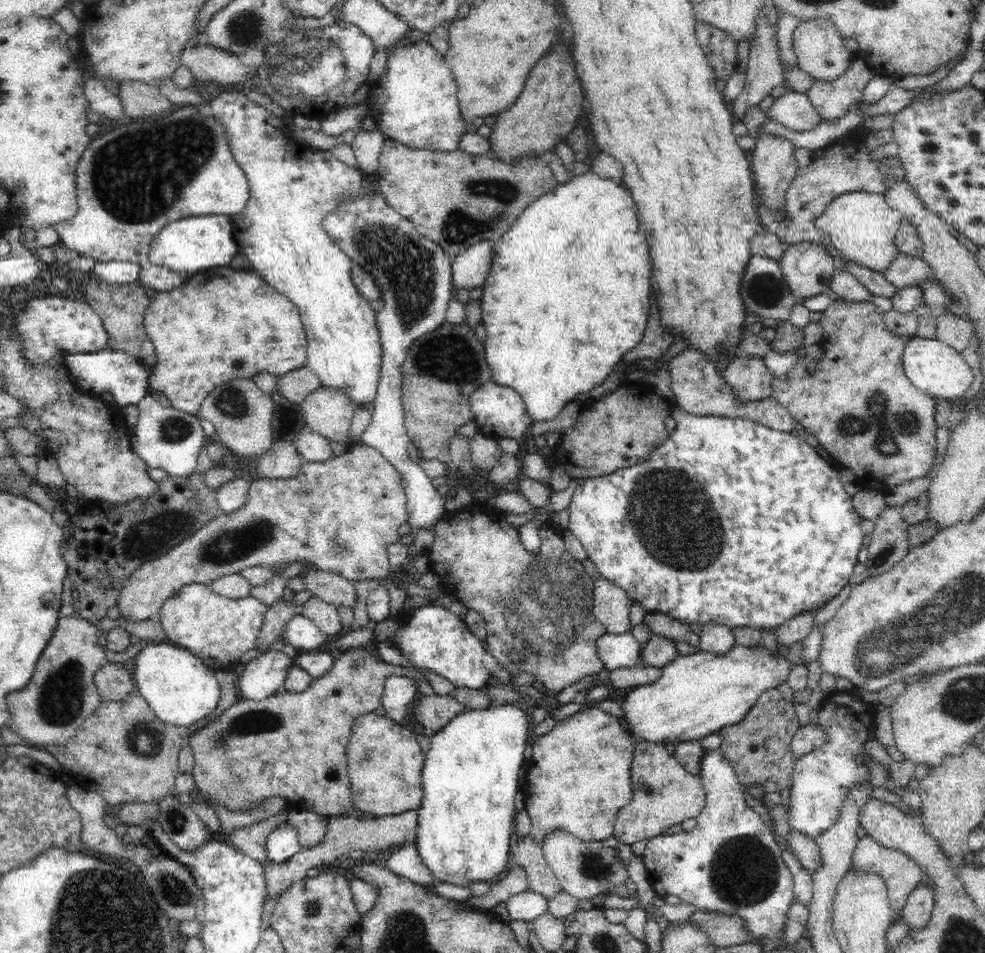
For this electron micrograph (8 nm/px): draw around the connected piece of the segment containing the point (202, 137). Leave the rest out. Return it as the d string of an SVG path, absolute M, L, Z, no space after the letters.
M186 108L172 112L166 118L120 126L120 132L114 130L102 138L98 136L100 134L92 138L90 144L84 148L74 170L74 217L50 226L58 234L58 244L98 262L136 264L139 267L136 282L148 291L166 291L181 286L189 276L160 269L150 262L149 249L159 231L170 222L184 218L239 214L247 202L246 177L226 145L224 127L212 115Z

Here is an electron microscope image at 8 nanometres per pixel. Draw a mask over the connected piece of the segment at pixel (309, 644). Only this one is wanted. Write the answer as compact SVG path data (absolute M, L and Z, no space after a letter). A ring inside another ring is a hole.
M302 614L294 615L288 622L284 632L284 640L297 650L320 647L325 643L327 634L322 632L313 620Z

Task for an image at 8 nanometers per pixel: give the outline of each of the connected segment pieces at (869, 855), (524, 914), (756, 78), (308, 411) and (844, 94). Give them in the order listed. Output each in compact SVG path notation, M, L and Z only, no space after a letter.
M867 834L857 842L851 860L851 870L879 874L886 883L889 903L895 914L903 909L908 896L920 884L924 873L918 866L918 863L914 862L914 859L910 858L907 854L904 854L900 850L882 846Z
M526 890L507 900L507 909L512 920L532 922L549 910L549 900L542 894Z
M768 1L766 8L761 9L757 18L757 29L755 30L755 39L749 50L748 68L745 72L745 80L742 92L733 102L732 116L735 121L743 122L746 111L752 106L759 104L766 96L770 95L770 90L774 86L784 84L784 72L779 59L779 48L777 45L777 10L773 8L772 1Z
M322 385L313 390L300 406L307 428L331 443L349 436L355 404L345 390Z
M854 59L851 67L840 78L833 81L814 82L805 93L816 114L820 115L820 121L835 123L850 110L854 103L861 100L864 87L875 74L870 67L870 62Z

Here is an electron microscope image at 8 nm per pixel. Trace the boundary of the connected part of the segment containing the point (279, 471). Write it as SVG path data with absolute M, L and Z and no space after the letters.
M276 441L273 447L258 460L255 474L263 479L294 478L304 463L298 449L290 441Z

